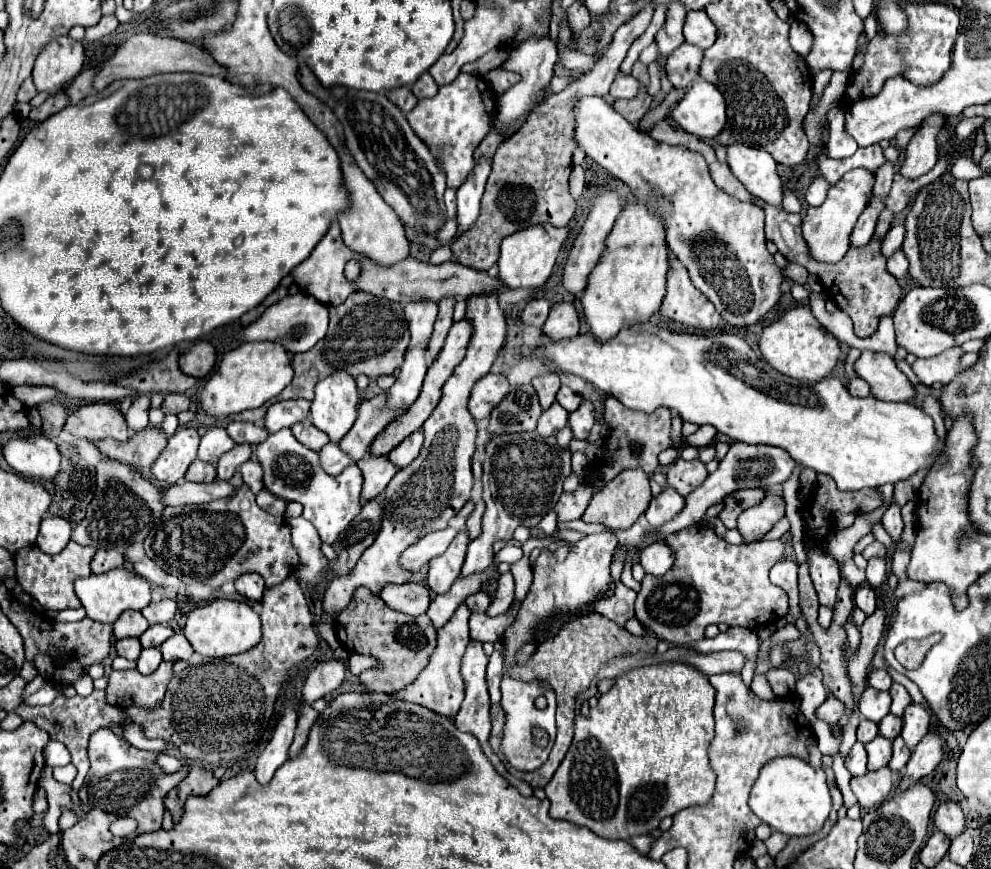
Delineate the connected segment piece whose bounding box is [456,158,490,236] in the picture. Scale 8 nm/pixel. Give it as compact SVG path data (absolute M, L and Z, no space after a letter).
M482 158L476 164L470 178L466 180L466 184L462 184L458 188L458 192L456 192L458 232L456 232L456 236L466 234L466 230L470 230L472 224L476 222L476 218L480 216L480 198L484 194L484 184L486 184L488 174L490 174L490 162Z

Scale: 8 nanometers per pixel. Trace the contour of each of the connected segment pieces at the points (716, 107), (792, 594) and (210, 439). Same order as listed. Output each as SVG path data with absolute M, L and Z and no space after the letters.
M698 78L674 106L672 120L678 128L700 140L712 140L726 124L726 102L720 90Z
M786 556L778 564L774 564L774 568L770 572L770 580L776 586L780 586L787 593L789 599L788 614L776 626L784 628L787 624L794 624L802 613L799 607L798 564Z
M210 428L198 446L198 458L204 462L218 462L220 456L228 450L234 448L234 440L230 440L230 436L226 434L224 428Z

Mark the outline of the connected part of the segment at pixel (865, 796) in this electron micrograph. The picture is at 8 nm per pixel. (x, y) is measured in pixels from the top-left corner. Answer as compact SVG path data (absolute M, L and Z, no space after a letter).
M890 768L866 772L860 778L852 778L850 786L862 808L876 808L888 798L892 790L892 772Z

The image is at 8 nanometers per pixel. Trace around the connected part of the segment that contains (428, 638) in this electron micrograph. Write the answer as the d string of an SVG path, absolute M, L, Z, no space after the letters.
M360 586L354 594L352 604L338 614L336 620L336 636L342 646L350 652L376 656L382 664L380 672L362 672L360 684L368 692L398 692L400 688L412 684L416 676L426 668L430 656L436 648L436 630L432 620L426 614L408 616L388 608L378 596L368 592L368 588Z

